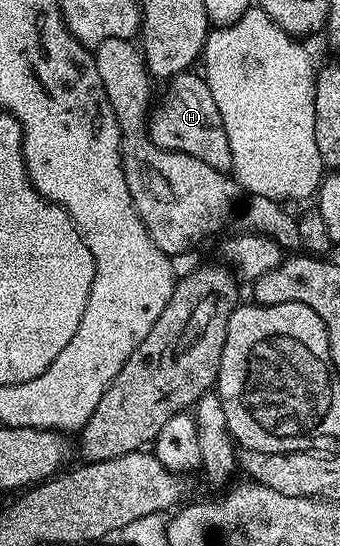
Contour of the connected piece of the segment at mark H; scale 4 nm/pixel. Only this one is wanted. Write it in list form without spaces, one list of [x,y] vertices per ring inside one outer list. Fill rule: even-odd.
[[[186,70],[167,80],[164,104],[157,115],[155,112],[151,116],[146,127],[148,137],[154,146],[161,147],[164,151],[186,153],[198,161],[206,161],[210,169],[231,172],[230,141],[226,141],[226,129],[222,125],[218,105],[214,105],[214,97],[207,81],[199,74],[192,74],[191,70]]]

